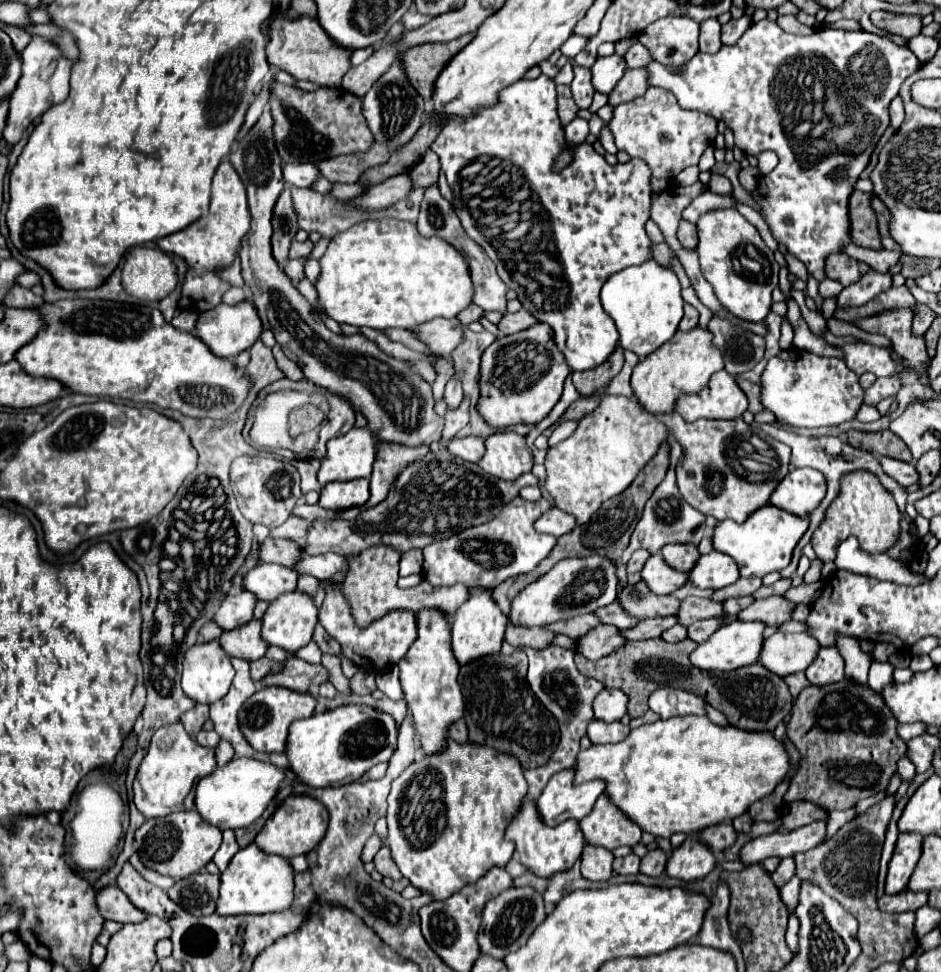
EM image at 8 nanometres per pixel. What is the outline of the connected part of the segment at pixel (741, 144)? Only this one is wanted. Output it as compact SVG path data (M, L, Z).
M761 20L751 24L745 34L731 46L723 44L719 52L715 54L705 54L705 52L697 52L693 56L693 62L689 62L689 66L685 66L683 74L669 74L669 70L665 70L665 66L657 66L657 62L649 62L645 66L647 70L647 82L649 86L659 86L665 88L669 92L675 94L675 98L679 100L679 106L685 110L699 110L699 112L707 112L709 116L713 116L715 120L723 120L733 136L735 136L735 144L737 148L741 148L747 156L759 156L765 150L773 150L779 156L779 164L777 168L763 176L757 184L757 188L751 192L755 196L755 200L763 206L763 218L767 220L773 236L777 242L785 244L787 250L791 254L795 254L805 266L807 270L821 282L825 278L825 258L831 252L841 252L841 246L845 246L849 242L849 194L853 192L853 184L859 178L859 174L865 170L869 156L875 148L875 144L879 142L881 134L885 132L885 128L889 126L889 102L897 96L899 86L903 84L903 80L907 76L911 76L913 72L917 72L921 66L921 62L915 58L915 54L905 48L905 46L897 46L893 44L889 38L877 36L877 34L869 34L869 32L849 32L849 30L841 30L841 28L831 28L831 26L823 26L819 28L819 32L811 34L811 36L795 36L795 34L787 34L783 32L775 22L771 20Z

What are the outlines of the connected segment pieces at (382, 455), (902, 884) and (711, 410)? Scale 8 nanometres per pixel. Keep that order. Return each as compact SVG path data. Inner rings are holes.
M381 442L379 452L373 464L371 474L371 498L363 504L363 508L373 508L387 498L391 484L397 476L415 460L423 458L429 452L429 446L403 446L395 442Z
M915 832L899 834L895 854L889 862L889 874L887 874L887 882L885 882L887 894L897 894L907 888L909 878L915 870L915 864L921 856L921 844L923 844L921 834L915 834Z
M725 370L715 372L699 394L679 394L675 402L675 412L681 414L685 422L695 422L699 418L733 420L741 418L745 410L747 396Z

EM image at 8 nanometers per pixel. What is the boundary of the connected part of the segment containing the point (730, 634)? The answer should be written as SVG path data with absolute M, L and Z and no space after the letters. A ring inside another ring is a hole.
M735 620L727 626L721 626L721 630L715 630L703 644L699 644L689 660L695 668L699 670L723 670L723 672L729 672L729 670L737 670L741 666L749 666L753 662L759 660L759 652L761 652L761 644L763 644L763 634L765 626L761 626L761 622L741 622L741 620Z

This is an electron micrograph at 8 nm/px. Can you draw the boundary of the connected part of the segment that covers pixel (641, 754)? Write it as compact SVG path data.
M677 716L669 720L657 720L643 724L629 732L619 744L591 746L581 750L573 766L575 782L603 780L605 792L613 806L617 806L629 820L639 824L643 832L655 838L671 838L675 832L691 834L705 826L733 820L747 812L747 808L759 798L771 794L789 770L789 756L783 742L777 742L773 734L749 734L735 726L715 726L707 716Z

